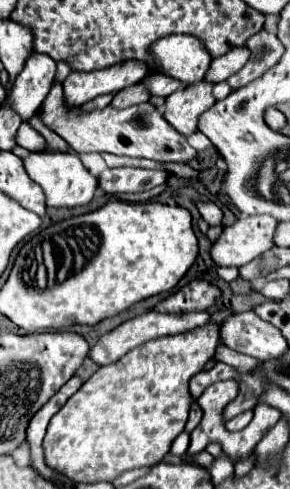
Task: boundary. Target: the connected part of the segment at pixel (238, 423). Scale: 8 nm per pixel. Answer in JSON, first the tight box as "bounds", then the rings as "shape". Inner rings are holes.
{"bounds":[226,411,252,431],"shape":[[[244,411],[244,413],[240,413],[238,417],[234,417],[234,419],[230,419],[228,423],[226,423],[226,429],[228,431],[242,431],[250,421],[252,421],[252,411]]]}

